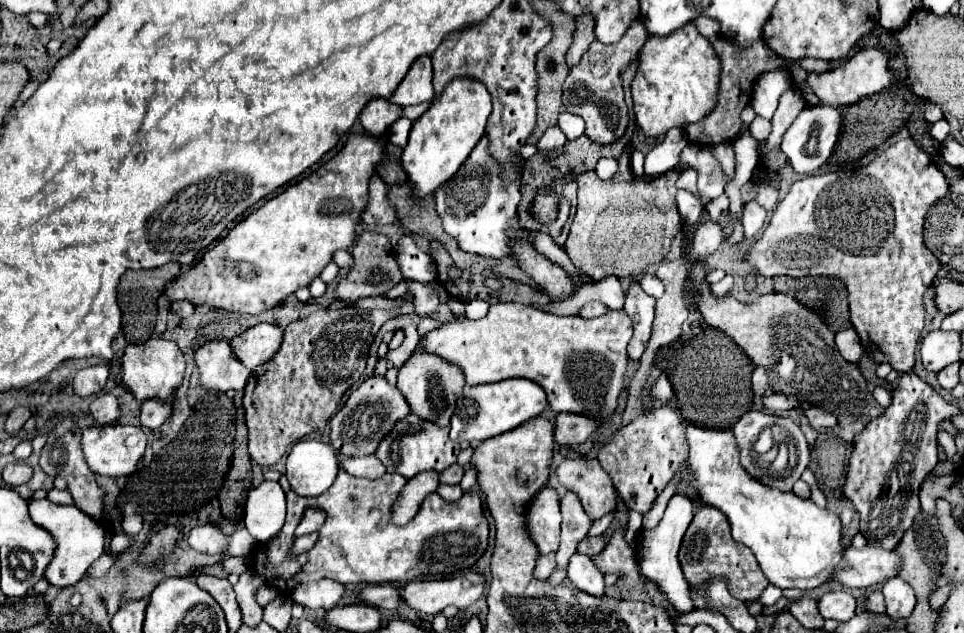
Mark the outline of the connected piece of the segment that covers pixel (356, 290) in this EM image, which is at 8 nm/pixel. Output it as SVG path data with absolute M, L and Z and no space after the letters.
M363 232L357 238L355 246L351 248L351 254L355 256L355 264L349 268L347 276L337 282L335 298L347 302L347 300L359 300L365 296L379 296L379 294L389 292L397 282L401 282L403 276L395 262L393 250L389 250L389 248L391 248L391 244L389 244L387 236L381 236L377 232Z

